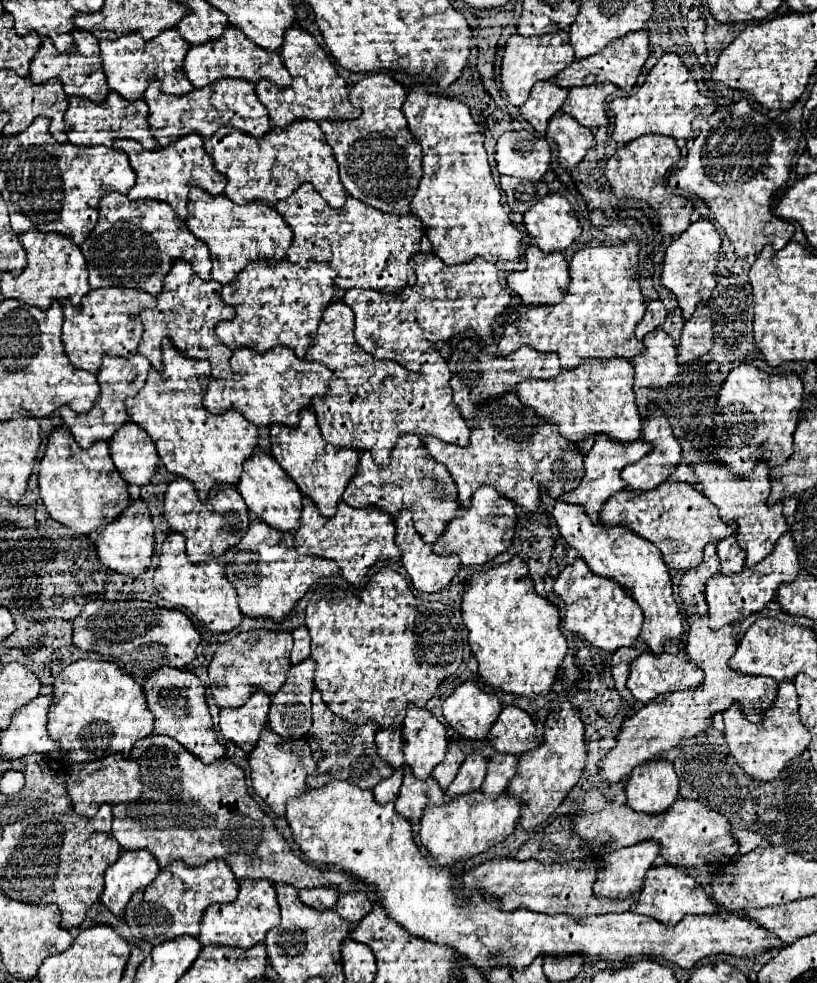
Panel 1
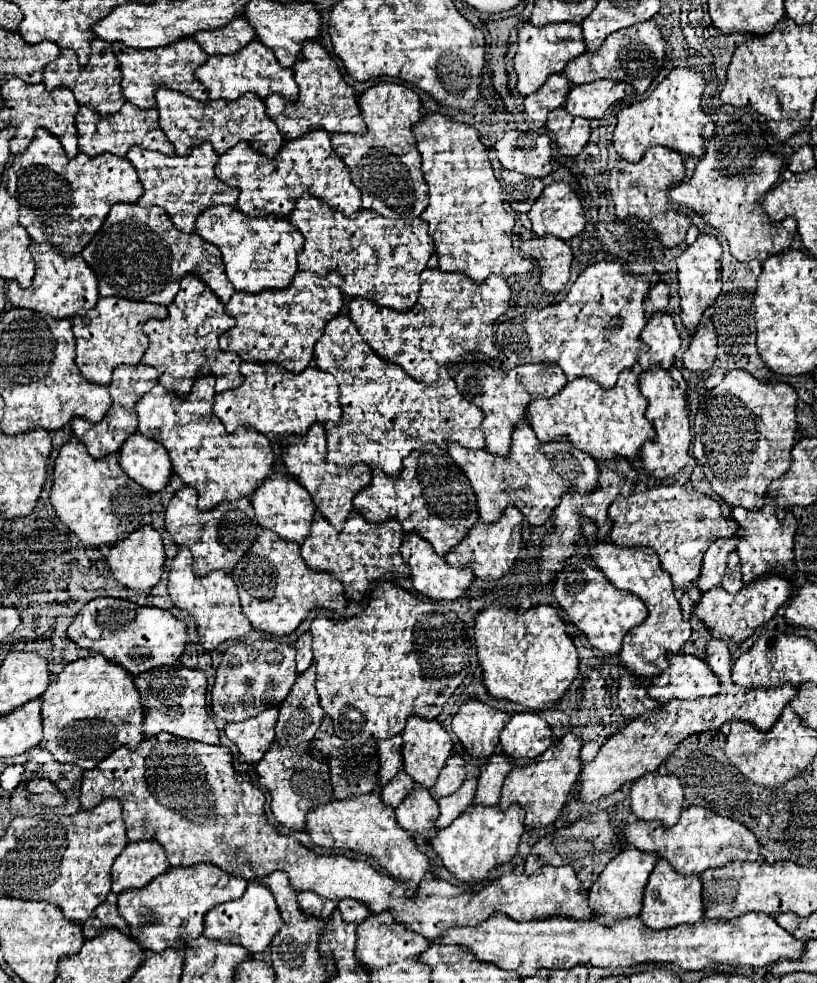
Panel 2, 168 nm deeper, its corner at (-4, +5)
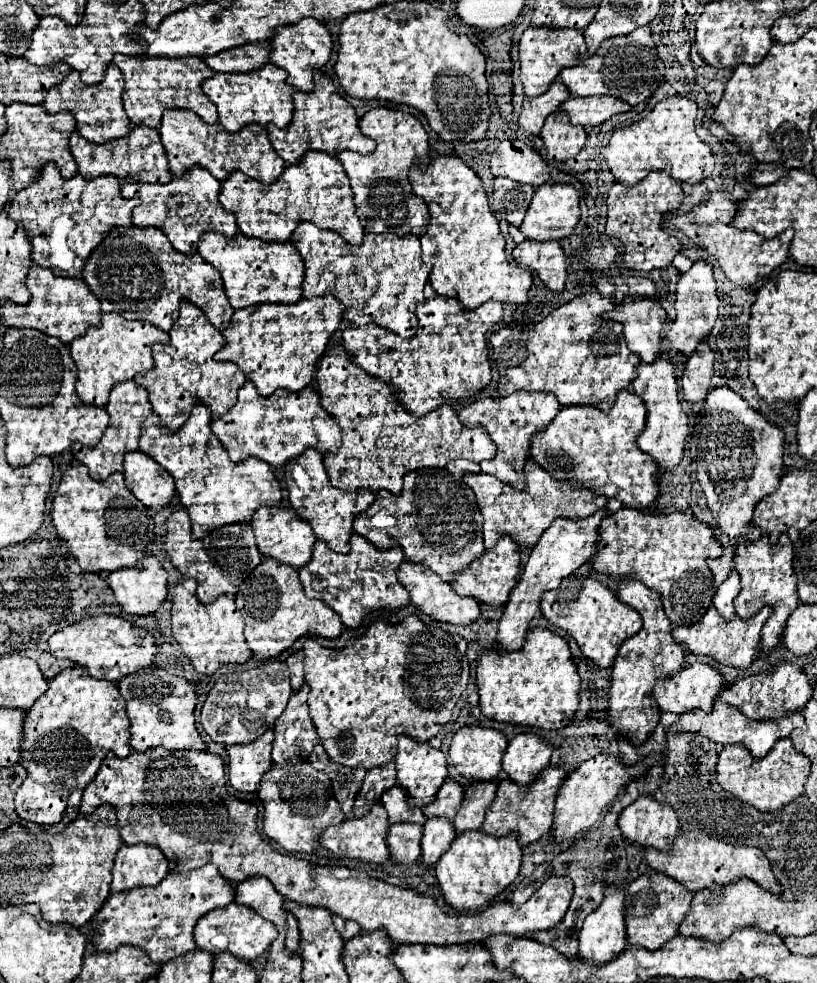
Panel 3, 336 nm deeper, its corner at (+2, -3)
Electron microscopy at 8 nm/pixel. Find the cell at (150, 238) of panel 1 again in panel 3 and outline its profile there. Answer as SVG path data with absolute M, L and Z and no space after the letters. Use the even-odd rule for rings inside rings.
M114 229L86 261L84 281L100 299L102 313L120 313L126 319L148 321L166 333L178 319L180 301L194 303L220 331L228 327L234 313L224 295L220 273L198 253L192 257L176 253L158 229Z

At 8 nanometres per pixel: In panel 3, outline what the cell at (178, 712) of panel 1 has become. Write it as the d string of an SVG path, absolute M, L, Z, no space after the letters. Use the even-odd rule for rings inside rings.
M148 667L120 679L118 689L126 699L126 711L130 717L132 733L130 745L134 751L144 753L152 747L206 751L206 743L202 741L194 723L196 691L194 685L190 685L184 677L174 677L158 667Z

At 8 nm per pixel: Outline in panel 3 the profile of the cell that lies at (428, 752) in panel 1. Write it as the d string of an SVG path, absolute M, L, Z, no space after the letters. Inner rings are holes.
M398 737L394 763L398 783L408 791L412 801L426 803L434 799L438 789L448 779L448 763L444 753L432 749L430 743L416 743L410 737Z

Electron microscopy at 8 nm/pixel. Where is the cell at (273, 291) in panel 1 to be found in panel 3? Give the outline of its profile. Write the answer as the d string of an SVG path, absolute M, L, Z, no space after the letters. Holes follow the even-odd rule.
M336 297L300 299L294 305L262 303L238 309L234 311L228 329L224 329L226 345L214 355L214 359L236 363L262 397L270 397L278 387L302 391L310 385L316 363L324 355L330 337L338 331L340 321L342 305Z

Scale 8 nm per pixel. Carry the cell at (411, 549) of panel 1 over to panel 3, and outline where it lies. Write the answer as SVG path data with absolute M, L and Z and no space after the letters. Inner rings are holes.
M404 561L398 569L398 581L410 593L410 603L416 609L420 609L422 613L426 613L428 617L432 617L434 621L452 623L452 625L468 625L480 617L480 605L472 597L460 597L448 583L444 583L426 565L416 565L416 563Z

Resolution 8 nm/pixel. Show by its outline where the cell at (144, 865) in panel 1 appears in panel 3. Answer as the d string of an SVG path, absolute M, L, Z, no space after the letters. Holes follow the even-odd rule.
M122 845L112 867L112 891L158 885L168 873L168 859L154 845Z

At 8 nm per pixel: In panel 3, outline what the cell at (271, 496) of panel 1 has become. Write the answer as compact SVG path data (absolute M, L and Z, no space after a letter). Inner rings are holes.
M278 507L258 509L254 513L254 519L252 519L250 525L254 529L256 545L258 545L262 555L272 557L280 563L292 565L296 569L304 567L312 559L312 549L314 549L314 543L316 543L316 535L314 535L312 527L306 521L300 521L300 517L296 517L294 509L284 509L284 507L280 507L280 509Z

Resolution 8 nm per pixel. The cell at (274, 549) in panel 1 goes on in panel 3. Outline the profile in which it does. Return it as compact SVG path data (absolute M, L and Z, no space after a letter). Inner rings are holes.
M264 557L262 563L254 569L252 577L248 577L244 585L240 585L240 593L236 593L236 607L246 621L244 635L252 649L252 657L258 661L278 657L300 637L338 639L344 631L338 613L334 613L322 601L308 599L304 595L298 571L290 565L272 561L270 557Z

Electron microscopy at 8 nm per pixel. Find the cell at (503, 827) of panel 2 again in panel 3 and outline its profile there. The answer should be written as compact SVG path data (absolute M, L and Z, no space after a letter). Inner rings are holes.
M472 831L462 833L452 841L450 849L436 863L436 877L446 903L454 911L466 913L478 911L484 903L492 901L498 893L502 893L518 877L520 863L522 863L522 849L516 841L516 833L498 839L482 831Z

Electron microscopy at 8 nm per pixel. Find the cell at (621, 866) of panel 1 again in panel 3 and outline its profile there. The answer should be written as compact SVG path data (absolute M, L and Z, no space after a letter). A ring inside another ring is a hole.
M628 883L624 885L618 885L618 887L612 887L608 889L608 893L604 895L604 901L602 905L592 911L586 919L584 919L584 925L580 929L580 937L578 937L578 955L584 963L588 965L604 965L608 961L612 961L616 955L624 953L626 947L626 929L624 929L624 889L626 889Z

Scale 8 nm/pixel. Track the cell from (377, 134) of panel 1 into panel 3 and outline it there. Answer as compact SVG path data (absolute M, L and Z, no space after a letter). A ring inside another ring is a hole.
M374 107L360 119L360 131L362 135L378 143L376 151L370 155L344 151L338 155L338 159L342 161L344 171L350 179L356 201L356 213L364 229L368 233L390 231L396 233L398 237L424 235L430 223L430 213L428 207L424 205L424 199L412 193L412 185L408 181L408 171L416 159L422 159L422 169L426 169L430 161L428 135L422 123L410 113L392 111L386 107Z

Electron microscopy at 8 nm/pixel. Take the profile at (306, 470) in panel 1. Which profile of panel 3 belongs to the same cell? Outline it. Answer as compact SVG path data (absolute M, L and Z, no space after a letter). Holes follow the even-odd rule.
M306 449L300 457L290 461L283 467L285 472L286 489L292 509L298 513L300 519L308 521L320 541L324 541L332 551L336 553L348 553L350 551L350 537L354 533L352 523L354 519L372 505L374 495L368 491L360 493L338 493L338 489L332 489L322 455L316 453L316 449Z

